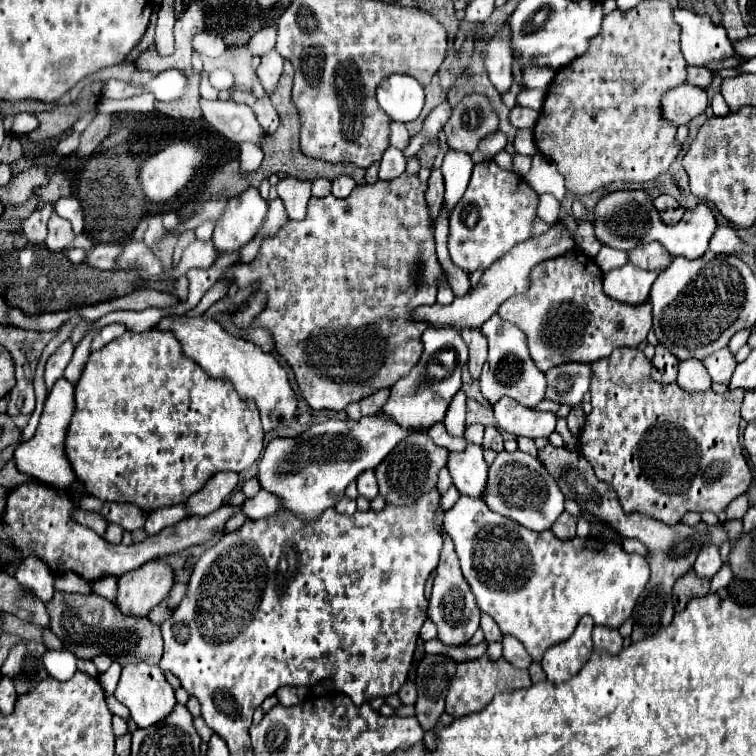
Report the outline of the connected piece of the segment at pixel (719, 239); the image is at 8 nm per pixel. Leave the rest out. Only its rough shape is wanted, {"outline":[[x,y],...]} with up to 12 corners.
{"outline":[[716,227],[710,239],[712,253],[742,249],[734,227]]}

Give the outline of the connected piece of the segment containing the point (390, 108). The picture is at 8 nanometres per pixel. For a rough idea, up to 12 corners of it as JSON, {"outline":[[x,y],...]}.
{"outline":[[408,75],[378,87],[378,103],[392,121],[416,121],[424,89]]}

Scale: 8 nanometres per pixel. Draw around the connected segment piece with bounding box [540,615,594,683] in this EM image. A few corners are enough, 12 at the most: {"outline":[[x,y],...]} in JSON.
{"outline":[[582,617],[570,639],[550,647],[540,665],[564,683],[592,653],[592,619]]}

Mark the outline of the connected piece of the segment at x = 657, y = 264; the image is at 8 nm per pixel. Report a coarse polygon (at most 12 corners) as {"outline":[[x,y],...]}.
{"outline":[[660,243],[630,251],[630,261],[646,271],[670,265],[672,255]]}

